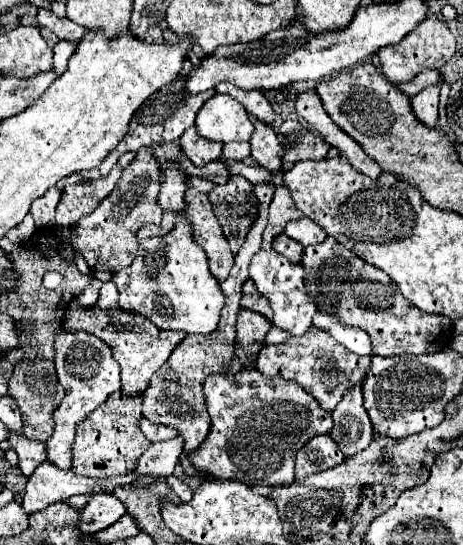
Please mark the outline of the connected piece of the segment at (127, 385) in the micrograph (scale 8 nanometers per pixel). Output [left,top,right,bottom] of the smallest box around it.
[63,281,187,395]

